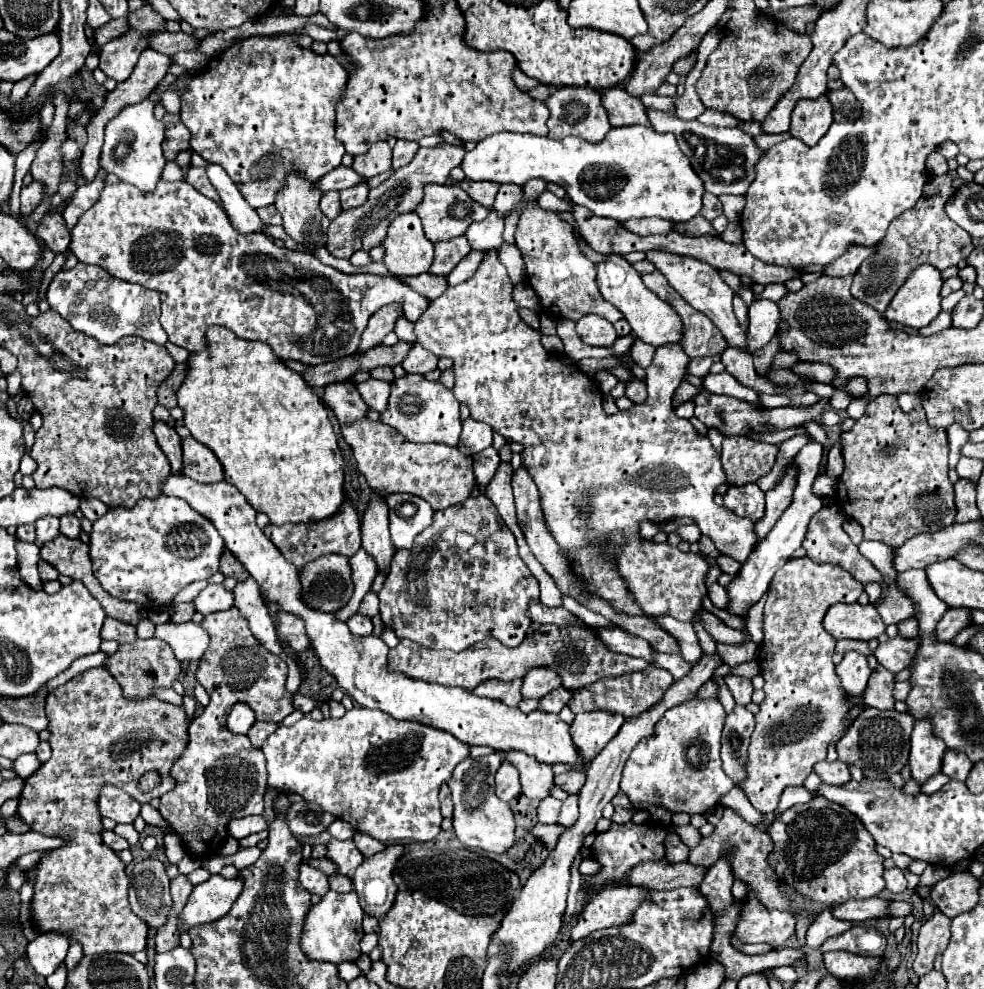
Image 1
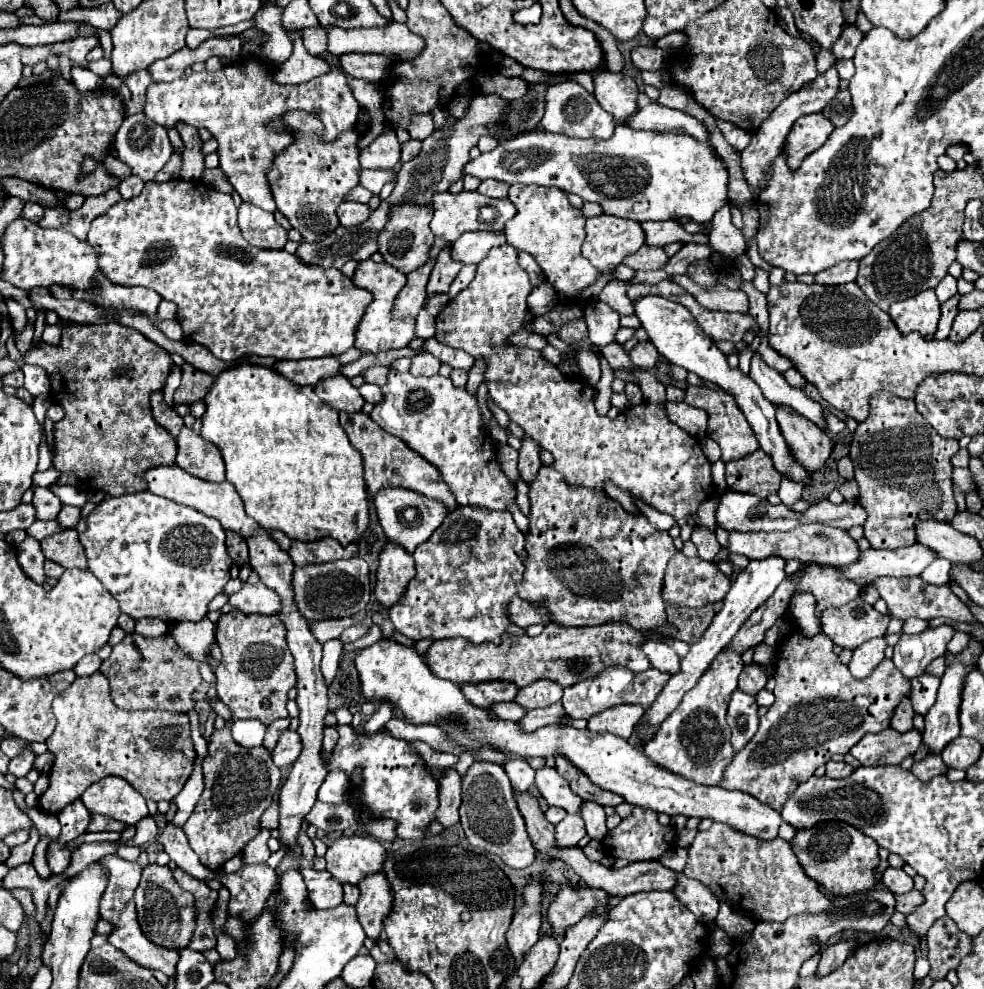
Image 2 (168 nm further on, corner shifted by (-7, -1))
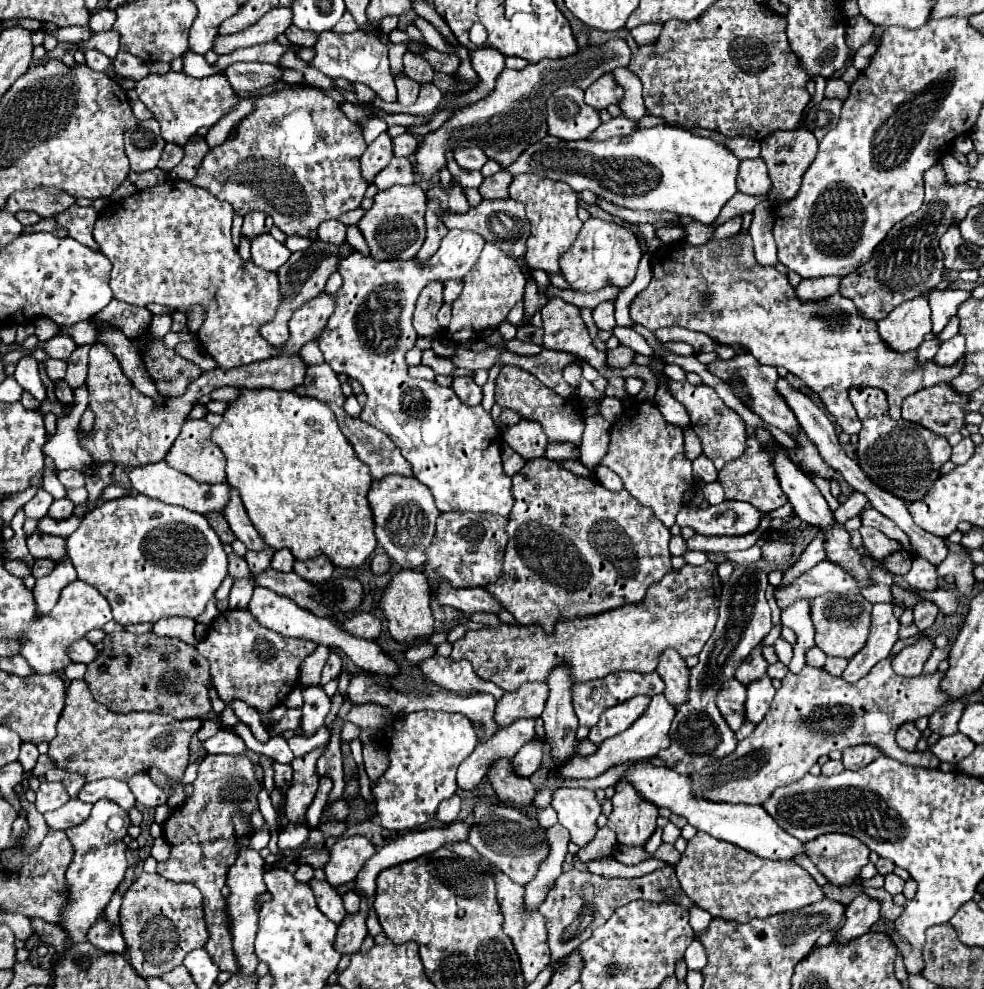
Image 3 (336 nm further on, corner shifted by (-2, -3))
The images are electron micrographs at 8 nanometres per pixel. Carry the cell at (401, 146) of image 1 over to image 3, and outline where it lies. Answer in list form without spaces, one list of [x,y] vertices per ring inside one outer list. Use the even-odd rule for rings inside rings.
[[[401,134],[397,138],[393,138],[393,154],[395,156],[411,156],[417,152],[417,138],[411,134]]]

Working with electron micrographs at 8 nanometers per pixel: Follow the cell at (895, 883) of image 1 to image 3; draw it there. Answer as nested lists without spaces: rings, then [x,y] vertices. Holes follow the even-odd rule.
[[[887,874],[887,876],[885,876],[885,890],[891,892],[893,896],[895,896],[895,894],[901,894],[901,890],[903,890],[903,880],[901,880],[899,876],[895,876],[895,874]]]

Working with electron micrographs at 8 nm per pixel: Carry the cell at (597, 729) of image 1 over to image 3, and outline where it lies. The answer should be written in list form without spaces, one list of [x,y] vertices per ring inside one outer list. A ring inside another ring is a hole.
[[[635,696],[627,702],[621,702],[619,706],[613,706],[611,710],[605,710],[597,722],[597,726],[591,728],[589,732],[589,740],[593,744],[601,744],[603,740],[621,734],[623,730],[627,730],[649,706],[651,698],[647,696]]]

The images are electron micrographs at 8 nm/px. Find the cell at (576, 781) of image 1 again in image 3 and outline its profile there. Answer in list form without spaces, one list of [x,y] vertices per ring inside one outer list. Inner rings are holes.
[[[555,666],[547,676],[549,698],[545,702],[545,710],[541,714],[547,730],[547,742],[551,746],[553,758],[563,764],[571,754],[577,742],[575,732],[579,720],[573,710],[571,690],[575,686],[575,678],[567,666]]]

